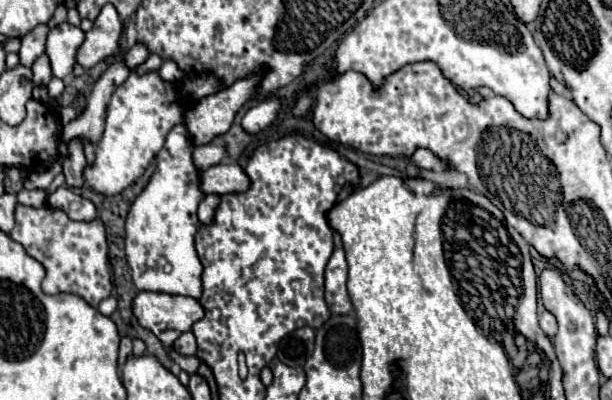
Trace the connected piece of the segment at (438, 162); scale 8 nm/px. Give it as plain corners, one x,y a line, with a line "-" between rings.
422,147
416,149
416,151
408,157
408,161
412,161
416,167
422,167
422,169
428,169
428,171
450,171
448,161
436,157
432,151
422,149

